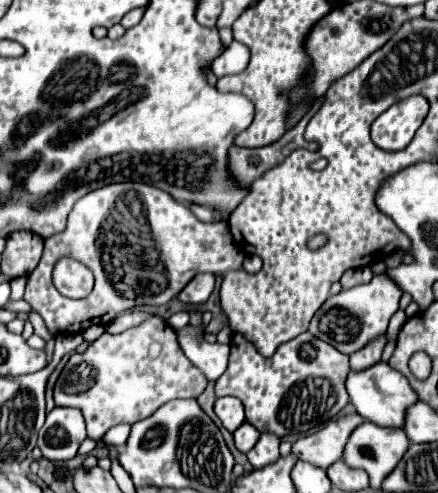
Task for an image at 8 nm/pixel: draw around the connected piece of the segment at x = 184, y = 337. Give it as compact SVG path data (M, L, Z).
M206 311L203 313L203 325L186 326L178 330L178 342L186 354L186 358L200 368L200 372L208 378L208 382L218 380L218 376L224 374L226 370L226 356L230 354L230 348L226 344L208 344L202 338L202 332L212 319L212 313Z

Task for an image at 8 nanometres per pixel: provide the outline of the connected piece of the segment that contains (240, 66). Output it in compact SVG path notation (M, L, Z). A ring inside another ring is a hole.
M232 42L214 62L212 62L212 72L220 78L220 76L226 76L226 74L238 74L246 68L248 64L248 58L250 58L250 52L246 46L238 44L238 42Z

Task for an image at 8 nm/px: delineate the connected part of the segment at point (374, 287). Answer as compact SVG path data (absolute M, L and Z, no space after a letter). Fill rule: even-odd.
M378 274L368 284L360 284L360 286L342 290L336 296L326 298L326 302L312 316L308 330L320 340L334 346L338 352L350 356L362 350L364 346L368 346L372 340L386 334L388 322L392 314L398 310L400 296L402 296L402 290L388 276Z

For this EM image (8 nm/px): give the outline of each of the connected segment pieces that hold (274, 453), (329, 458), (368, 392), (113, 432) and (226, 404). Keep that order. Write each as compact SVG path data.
M262 434L258 444L246 454L250 464L254 468L264 468L268 464L274 464L278 458L280 458L280 452L278 452L278 444L280 444L280 438L278 436L270 436L270 434Z
M350 414L344 418L338 418L324 426L320 432L301 437L292 444L291 452L304 462L310 462L312 466L318 466L326 470L342 456L342 448L350 436L350 432L364 422L358 414Z
M378 362L376 366L370 366L364 372L350 372L346 380L346 388L352 404L356 406L356 412L364 420L370 420L384 428L404 428L408 408L420 400L416 390L410 386L408 378L384 362Z
M120 424L120 426L114 426L114 428L110 428L110 430L106 432L106 436L102 438L102 442L104 442L106 446L110 446L110 448L116 448L116 450L120 450L120 448L126 444L126 440L128 440L128 434L130 434L130 426L126 426L126 424Z
M226 396L226 398L222 398L222 400L216 400L214 412L216 412L216 416L222 420L222 424L224 424L224 428L226 428L228 432L238 430L238 428L246 422L244 406L242 406L242 402L240 402L238 398Z

